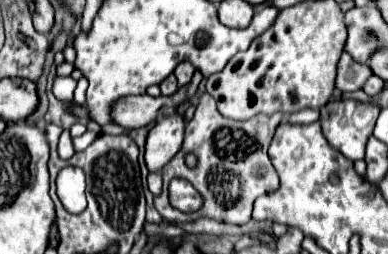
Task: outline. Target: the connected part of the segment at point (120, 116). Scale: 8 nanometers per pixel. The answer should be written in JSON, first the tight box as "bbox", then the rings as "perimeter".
{"bbox":[110,71,202,129],"perimeter":[[[196,71],[192,81],[186,87],[180,87],[174,95],[170,97],[150,97],[150,95],[136,95],[136,97],[124,97],[122,101],[114,103],[114,109],[110,111],[110,115],[114,117],[112,123],[124,127],[124,129],[140,129],[152,121],[156,121],[160,115],[164,115],[164,111],[172,111],[172,107],[178,107],[182,101],[190,99],[196,89],[198,83],[202,81],[202,73]]]}

